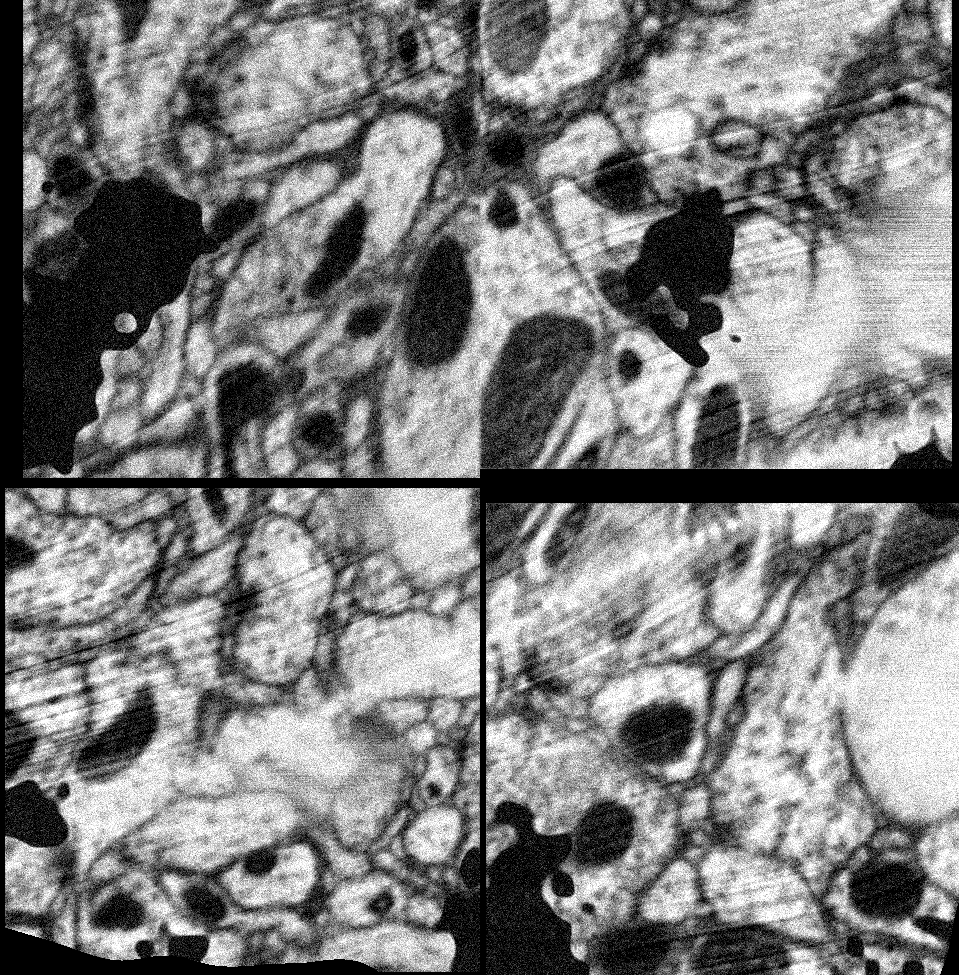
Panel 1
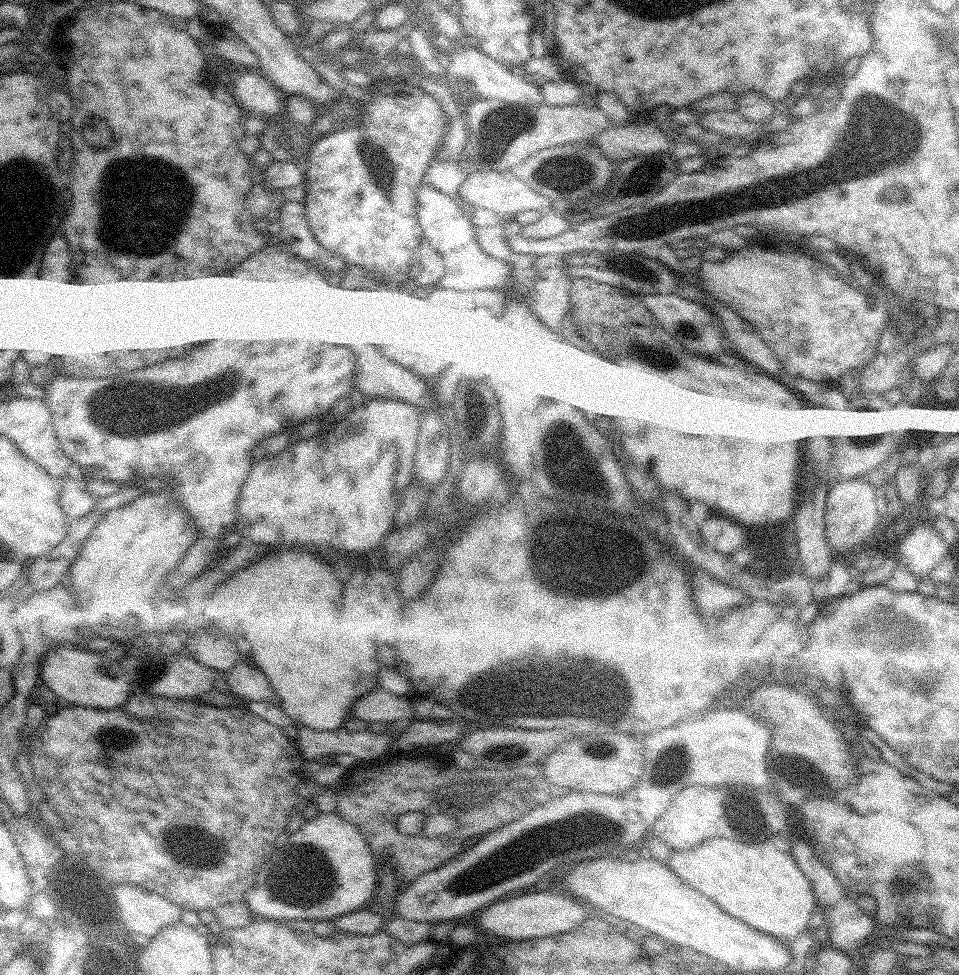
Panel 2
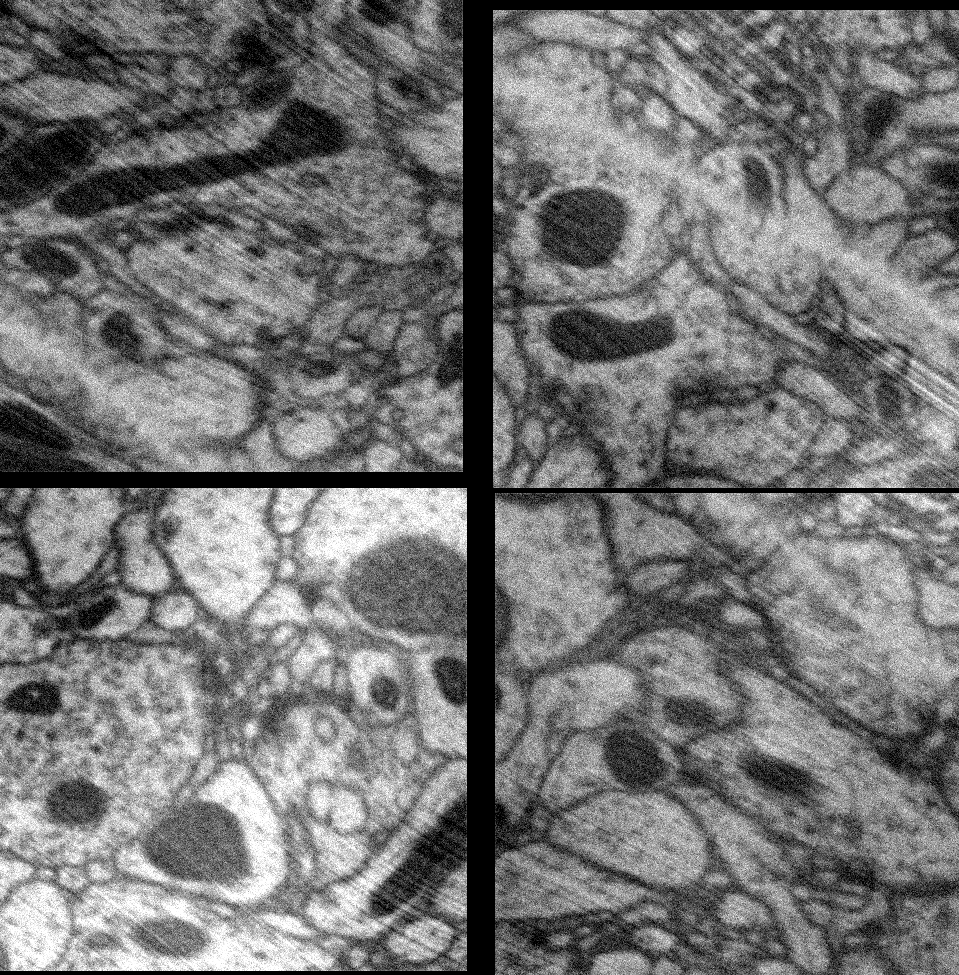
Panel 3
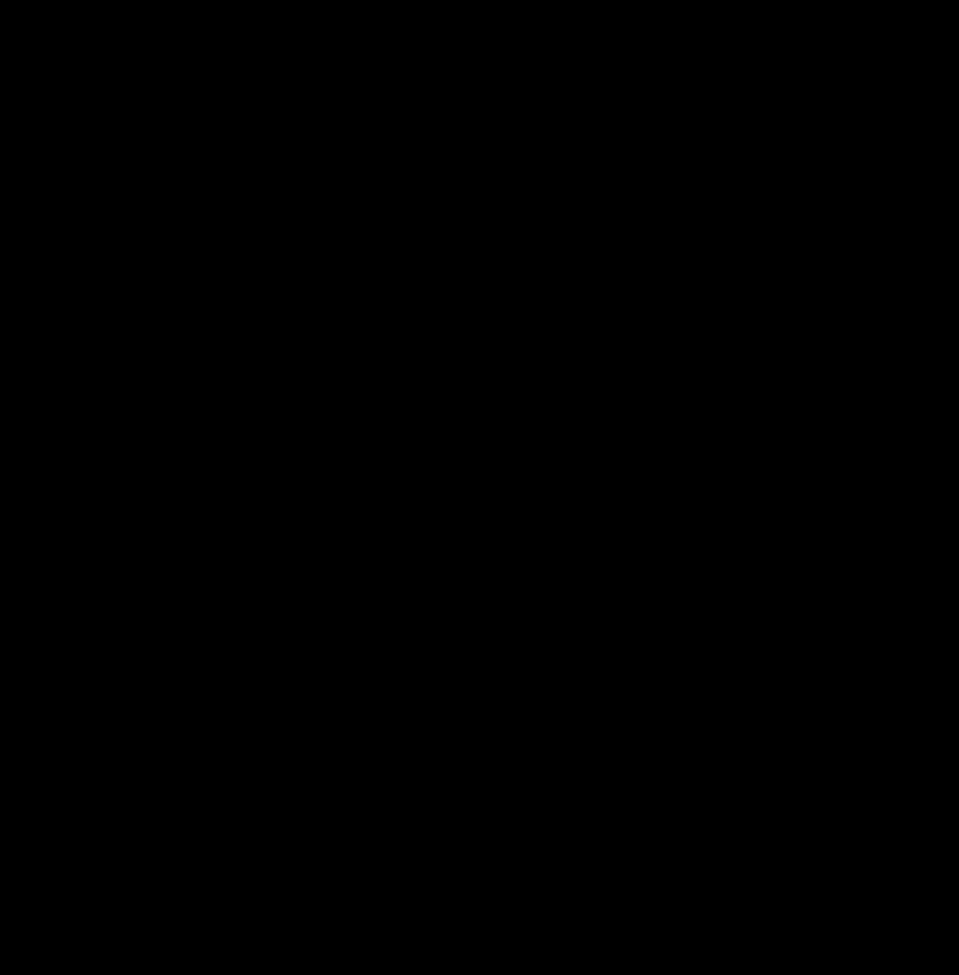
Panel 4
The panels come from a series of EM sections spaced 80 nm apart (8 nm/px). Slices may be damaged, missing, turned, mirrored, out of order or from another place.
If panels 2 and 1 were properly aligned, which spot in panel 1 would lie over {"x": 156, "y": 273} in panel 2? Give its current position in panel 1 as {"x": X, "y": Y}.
{"x": 54, "y": 739}

